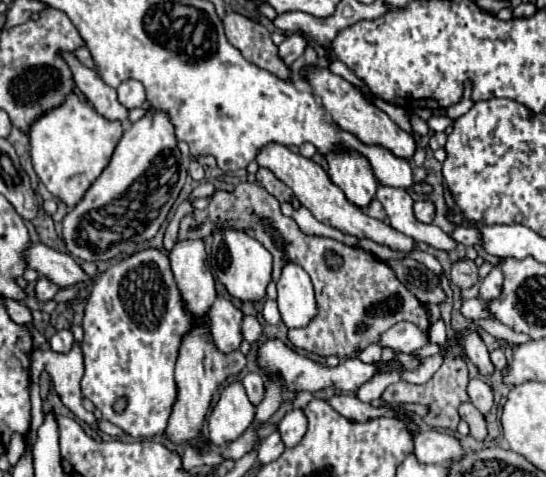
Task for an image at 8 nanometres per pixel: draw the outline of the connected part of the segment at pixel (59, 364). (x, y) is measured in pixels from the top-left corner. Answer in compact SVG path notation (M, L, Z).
M78 344L72 346L72 350L68 354L56 354L56 352L48 352L48 354L38 354L38 350L32 352L32 362L30 362L30 374L40 374L42 370L46 370L54 382L54 388L62 400L62 404L80 420L84 420L88 426L96 426L98 430L102 430L104 434L116 438L116 436L124 436L124 432L106 422L106 420L96 420L96 416L92 412L88 412L82 406L82 394L80 394L80 380L84 374L84 358L82 358L82 350Z

